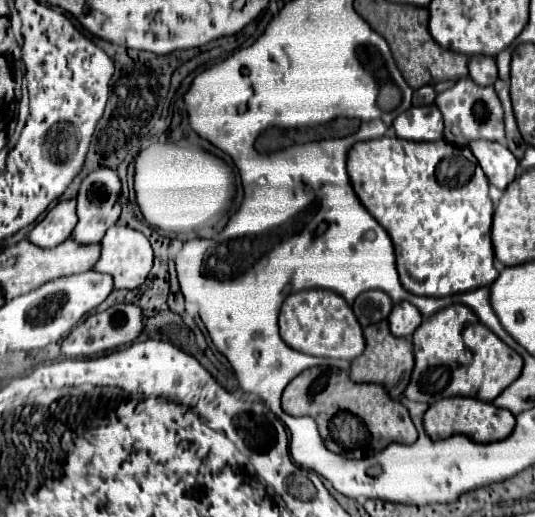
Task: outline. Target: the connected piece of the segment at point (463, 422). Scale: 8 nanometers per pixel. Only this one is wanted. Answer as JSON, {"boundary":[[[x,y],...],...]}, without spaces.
{"boundary":[[[447,397],[447,399],[433,403],[427,409],[423,425],[425,425],[427,435],[433,441],[451,437],[455,433],[463,433],[477,443],[493,443],[493,441],[501,441],[501,439],[509,437],[509,433],[515,427],[515,417],[507,409],[499,409],[487,401],[479,401],[473,397]]]}

